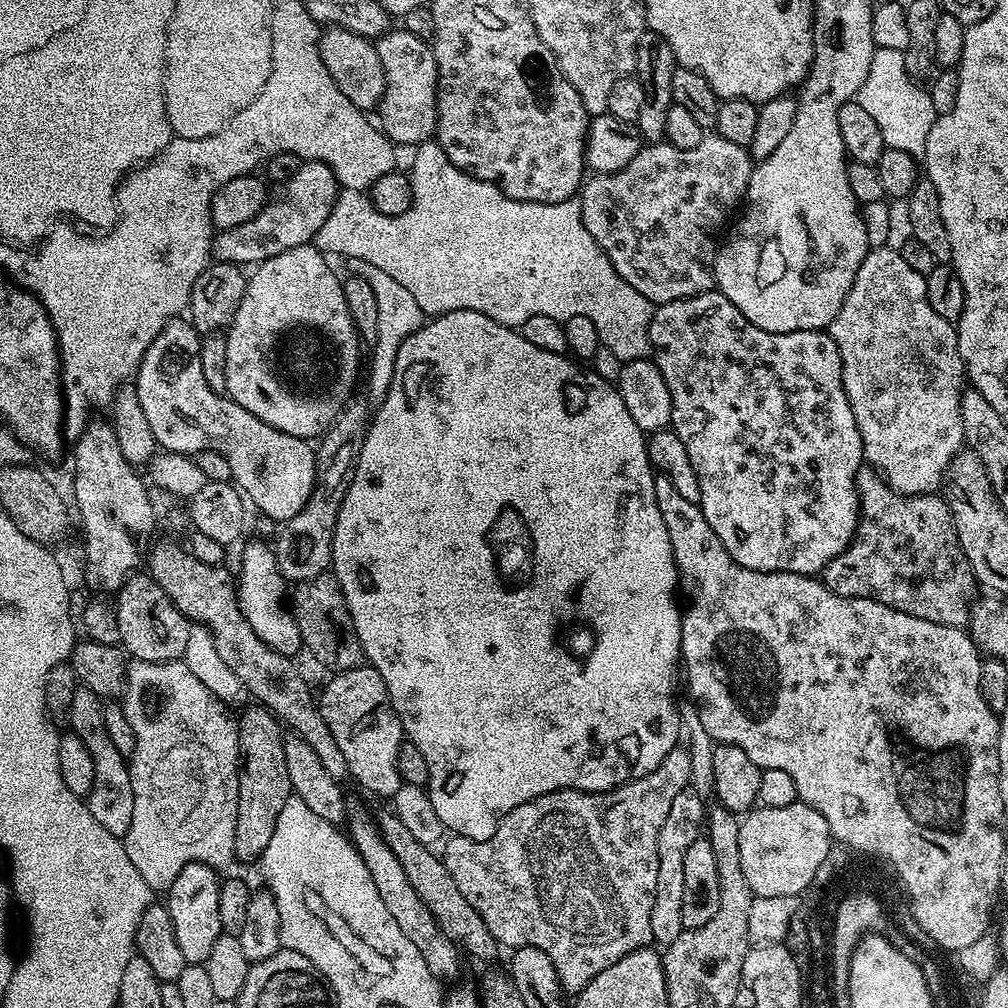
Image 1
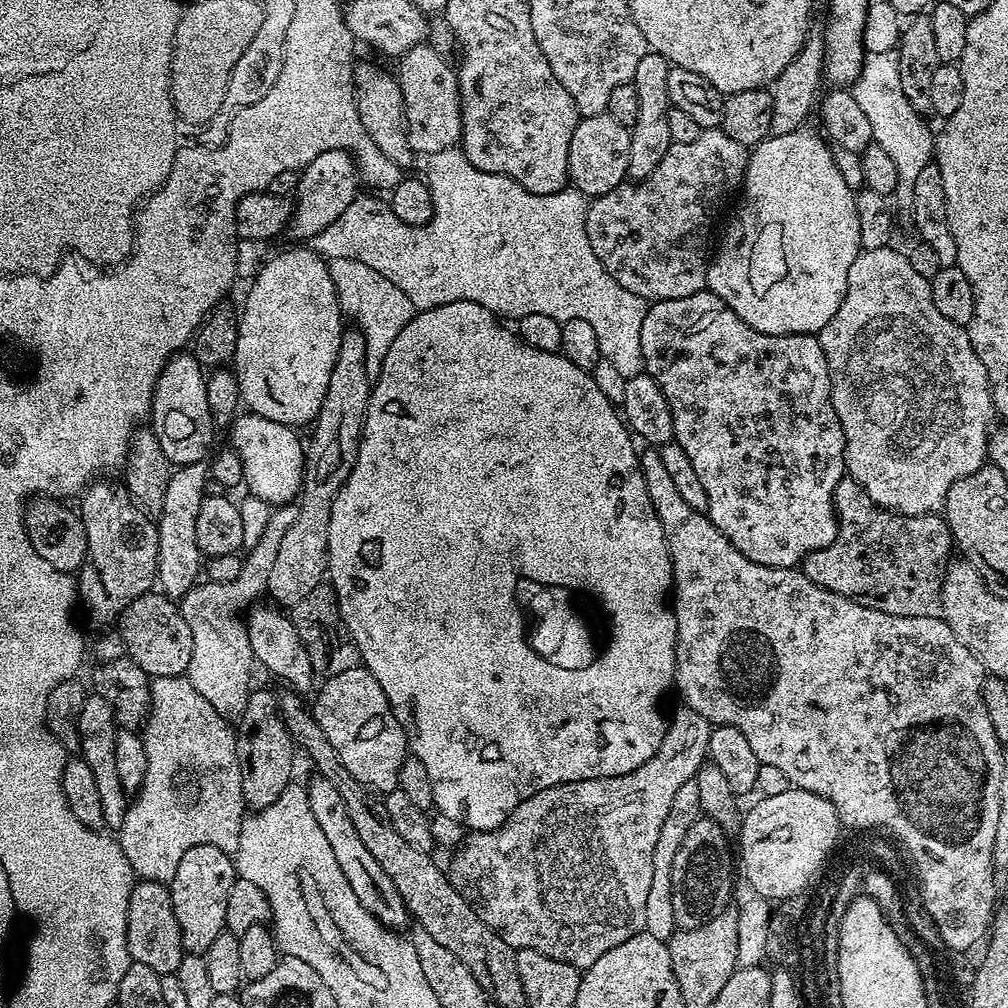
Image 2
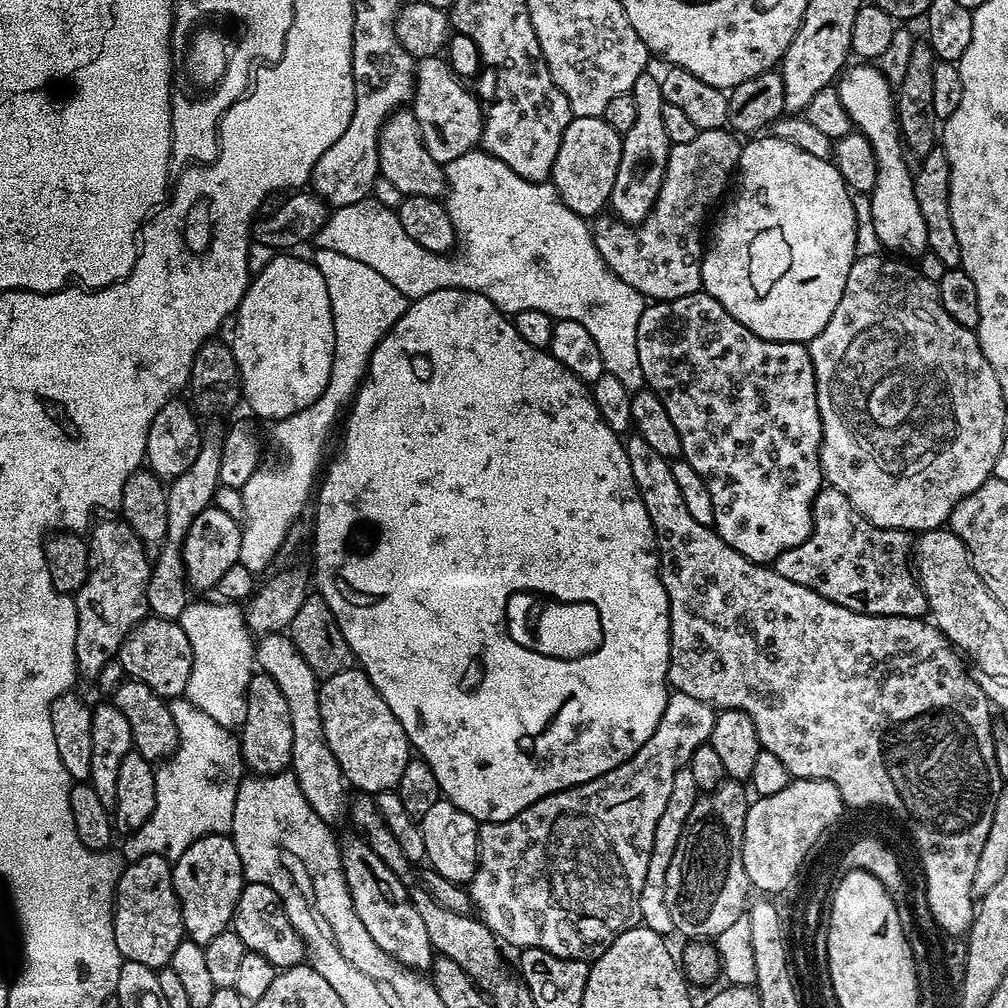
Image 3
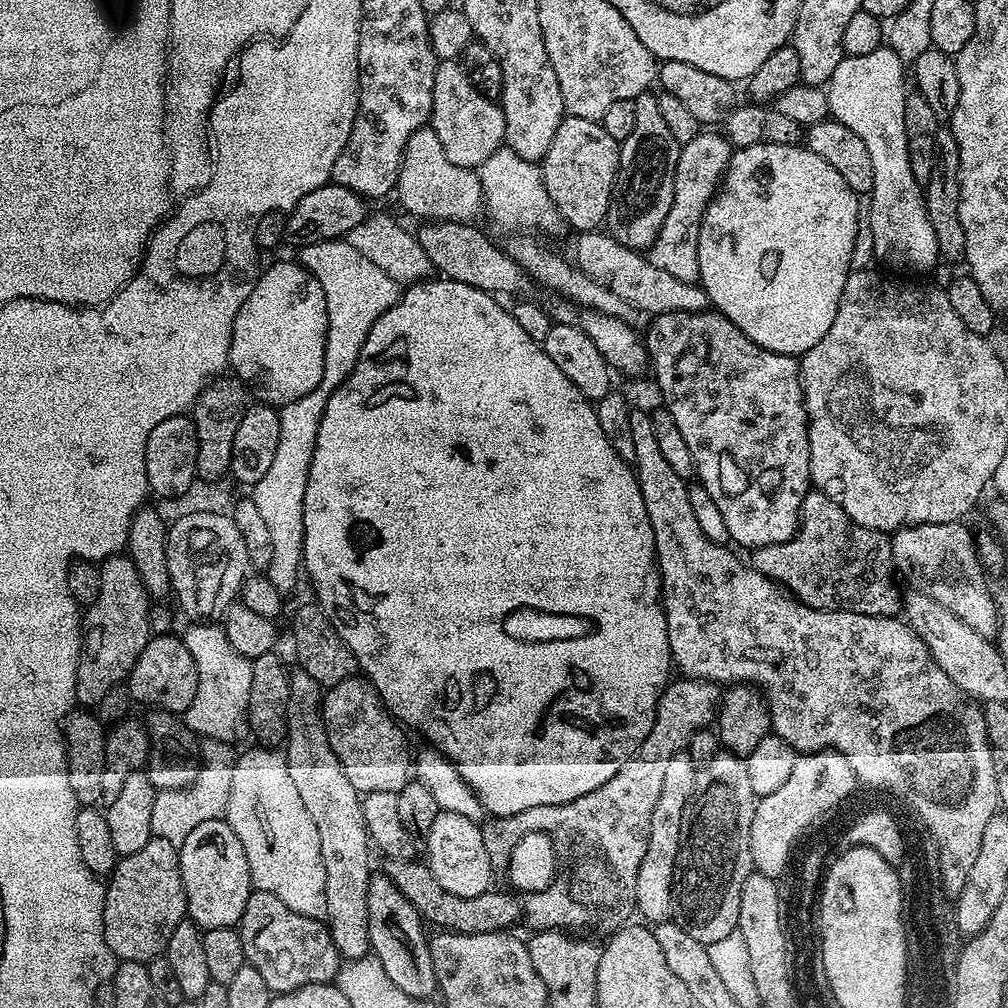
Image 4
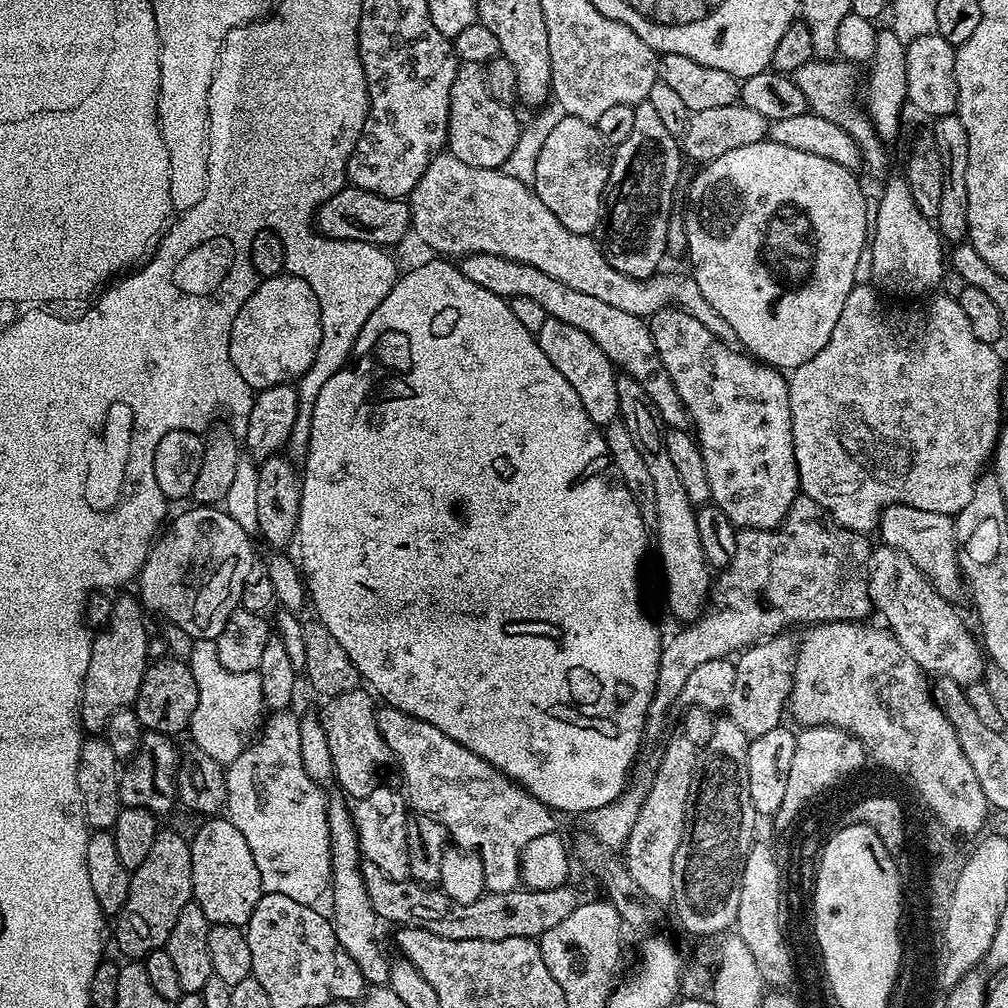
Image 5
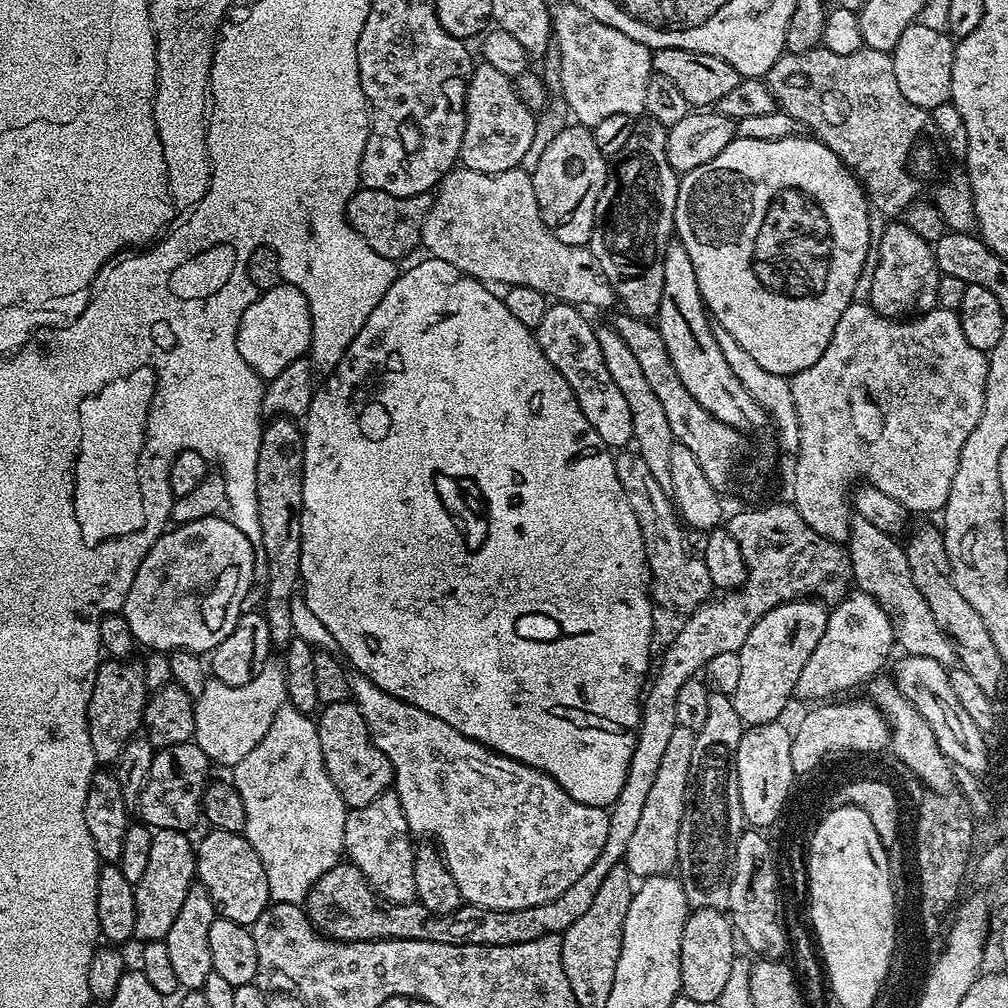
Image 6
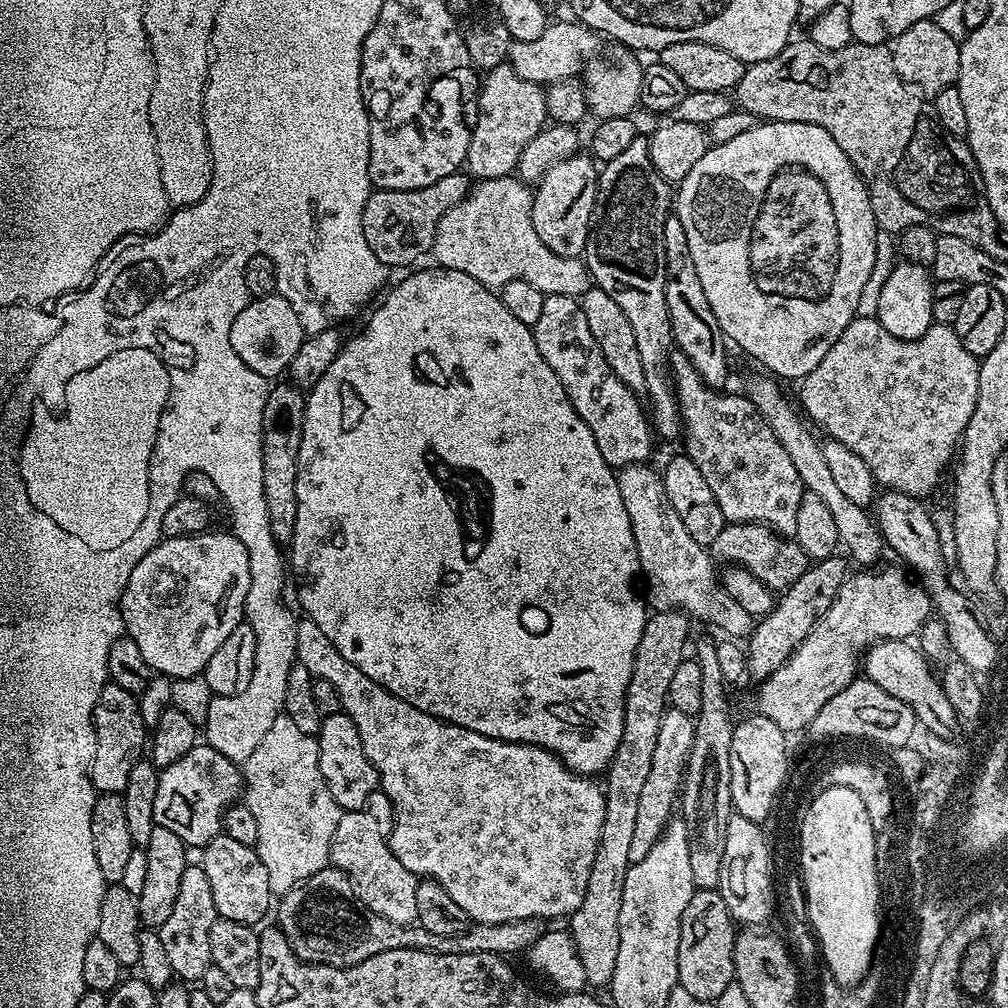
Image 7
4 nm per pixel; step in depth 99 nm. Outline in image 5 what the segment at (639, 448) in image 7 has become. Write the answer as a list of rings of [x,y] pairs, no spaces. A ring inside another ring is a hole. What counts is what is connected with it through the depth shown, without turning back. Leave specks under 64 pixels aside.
[[[553,316],[548,317],[542,330],[535,333],[535,338],[542,346],[542,354],[550,358],[550,363],[557,368],[558,374],[562,374],[562,378],[566,378],[566,382],[574,386],[574,394],[582,398],[582,406],[586,406],[586,414],[590,414],[590,418],[597,426],[607,426],[619,417],[620,399],[616,385],[618,372],[610,362],[610,358],[602,354],[594,338],[582,334],[582,330],[577,330],[567,322],[558,322],[558,318]]]

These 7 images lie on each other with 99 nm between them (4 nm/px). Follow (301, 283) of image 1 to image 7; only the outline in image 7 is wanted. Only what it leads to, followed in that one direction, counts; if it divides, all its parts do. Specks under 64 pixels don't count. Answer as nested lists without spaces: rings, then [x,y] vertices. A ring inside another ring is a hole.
[[[260,294],[249,299],[246,310],[234,318],[234,326],[230,326],[230,346],[234,346],[234,354],[256,372],[257,377],[273,378],[287,373],[294,354],[298,354],[298,346],[302,346],[306,335],[302,322],[290,306],[290,302],[279,294]]]

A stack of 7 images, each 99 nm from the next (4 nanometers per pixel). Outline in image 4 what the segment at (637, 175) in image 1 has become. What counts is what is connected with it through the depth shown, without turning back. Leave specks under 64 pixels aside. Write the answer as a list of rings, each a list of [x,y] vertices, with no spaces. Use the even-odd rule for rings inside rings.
[[[716,130],[700,131],[680,149],[674,174],[674,202],[670,206],[670,214],[666,214],[666,222],[662,222],[662,230],[658,230],[658,238],[652,243],[652,247],[647,249],[646,257],[654,266],[658,266],[658,270],[672,274],[683,284],[695,284],[699,281],[698,234],[702,218],[706,206],[720,187],[733,151],[727,136]]]

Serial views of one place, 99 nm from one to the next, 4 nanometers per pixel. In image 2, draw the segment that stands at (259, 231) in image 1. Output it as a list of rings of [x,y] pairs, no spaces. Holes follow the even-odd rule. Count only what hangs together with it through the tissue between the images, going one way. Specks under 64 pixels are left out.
[[[326,150],[326,154],[318,154],[314,162],[310,162],[300,172],[300,181],[294,193],[290,233],[293,241],[310,242],[313,237],[326,230],[334,218],[339,218],[342,210],[354,202],[358,194],[356,187],[361,187],[362,176],[351,152],[342,150]]]

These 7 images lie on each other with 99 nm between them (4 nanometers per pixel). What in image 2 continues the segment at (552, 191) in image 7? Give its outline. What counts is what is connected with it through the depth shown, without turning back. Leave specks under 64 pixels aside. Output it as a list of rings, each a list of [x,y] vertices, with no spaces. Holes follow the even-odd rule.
[[[607,112],[597,116],[577,119],[576,129],[570,138],[570,158],[568,178],[571,187],[585,198],[595,198],[610,194],[618,185],[629,179],[630,142],[632,133],[622,122],[614,122]]]

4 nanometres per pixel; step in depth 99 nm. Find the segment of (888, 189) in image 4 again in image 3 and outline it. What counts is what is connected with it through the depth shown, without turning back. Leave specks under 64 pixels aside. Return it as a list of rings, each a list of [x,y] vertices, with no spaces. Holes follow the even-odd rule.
[[[875,63],[854,64],[840,73],[835,87],[838,98],[842,98],[842,106],[846,106],[846,114],[850,114],[853,129],[863,134],[870,146],[874,146],[878,182],[874,182],[874,190],[870,193],[872,232],[882,247],[889,248],[884,249],[889,253],[900,258],[916,258],[928,251],[926,222],[922,218],[922,209],[918,207],[918,198],[914,198],[914,172],[911,167],[908,169],[909,157],[900,135],[900,126],[896,122],[894,86]]]

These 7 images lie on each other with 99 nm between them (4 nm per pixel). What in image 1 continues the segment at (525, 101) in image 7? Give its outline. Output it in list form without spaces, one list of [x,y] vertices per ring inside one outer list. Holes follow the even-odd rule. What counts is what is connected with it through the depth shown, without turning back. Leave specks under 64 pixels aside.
[[[400,28],[389,30],[375,41],[376,53],[386,74],[384,96],[378,105],[379,127],[393,145],[412,144],[419,146],[436,135],[438,106],[436,87],[438,86],[438,66],[432,53],[432,45],[427,39],[415,36]]]

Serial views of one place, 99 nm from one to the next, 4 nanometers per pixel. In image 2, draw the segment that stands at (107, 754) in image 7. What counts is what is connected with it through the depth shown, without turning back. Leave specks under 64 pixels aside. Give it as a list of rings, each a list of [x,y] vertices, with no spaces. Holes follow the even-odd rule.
[[[100,478],[89,484],[78,500],[78,503],[80,503],[78,515],[82,526],[85,528],[86,546],[88,547],[87,559],[78,569],[78,600],[82,605],[82,608],[84,604],[85,610],[88,611],[89,618],[92,619],[94,623],[106,624],[102,626],[108,626],[111,625],[108,624],[111,620],[113,623],[113,621],[119,617],[120,613],[123,612],[124,607],[127,606],[131,600],[138,598],[139,596],[144,596],[147,592],[153,591],[154,585],[156,584],[156,563],[158,562],[158,534],[156,533],[156,525],[153,517],[129,495],[127,489],[119,483],[116,483],[117,485],[111,484],[110,481],[104,479],[108,478]]]

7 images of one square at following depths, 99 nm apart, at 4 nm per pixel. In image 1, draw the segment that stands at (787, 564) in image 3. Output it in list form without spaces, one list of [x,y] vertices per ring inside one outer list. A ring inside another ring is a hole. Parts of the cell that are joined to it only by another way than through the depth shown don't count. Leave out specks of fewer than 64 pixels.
[[[868,466],[861,467],[859,474],[856,476],[856,490],[860,494],[860,521],[856,527],[856,533],[851,542],[849,542],[848,548],[842,550],[842,554],[838,554],[838,558],[834,558],[825,566],[822,573],[822,583],[834,594],[870,598],[871,600],[882,602],[899,612],[914,614],[914,618],[926,618],[930,622],[938,622],[942,626],[950,626],[951,628],[964,628],[972,619],[972,606],[974,603],[972,591],[978,588],[978,581],[976,575],[972,572],[972,567],[962,550],[962,546],[958,542],[958,534],[956,533],[952,515],[948,509],[948,501],[940,494],[904,496],[902,493],[894,491],[889,484],[885,483],[883,476],[879,472]]]

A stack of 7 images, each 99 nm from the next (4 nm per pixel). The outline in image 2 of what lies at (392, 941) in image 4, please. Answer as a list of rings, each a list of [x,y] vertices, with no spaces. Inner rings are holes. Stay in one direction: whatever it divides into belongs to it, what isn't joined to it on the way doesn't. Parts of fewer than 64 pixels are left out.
[[[318,774],[313,775],[312,781],[307,781],[306,787],[314,819],[317,820],[326,842],[330,842],[330,850],[334,850],[334,858],[338,866],[342,866],[342,874],[346,874],[346,882],[350,882],[350,890],[358,894],[358,902],[362,902],[362,906],[366,906],[366,910],[374,914],[374,918],[378,918],[387,928],[404,930],[406,927],[407,929],[410,917],[408,907],[402,902],[402,894],[398,894],[398,889],[395,888],[394,882],[390,882],[386,870],[382,870],[382,866],[378,866],[378,861],[370,854],[370,850],[366,850],[362,838],[358,838],[358,830],[354,830],[354,822],[350,822],[350,813],[346,811],[344,799],[338,795],[338,790],[334,790],[334,785],[326,782],[326,778]]]

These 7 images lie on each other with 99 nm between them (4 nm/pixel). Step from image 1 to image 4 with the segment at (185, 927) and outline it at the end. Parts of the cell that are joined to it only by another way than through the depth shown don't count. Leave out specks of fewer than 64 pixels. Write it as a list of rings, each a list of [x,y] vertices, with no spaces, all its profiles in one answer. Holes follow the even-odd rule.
[[[227,819],[211,820],[202,822],[202,826],[194,826],[194,830],[184,837],[178,851],[188,898],[187,919],[194,921],[204,932],[236,928],[252,896],[254,885],[246,850]]]

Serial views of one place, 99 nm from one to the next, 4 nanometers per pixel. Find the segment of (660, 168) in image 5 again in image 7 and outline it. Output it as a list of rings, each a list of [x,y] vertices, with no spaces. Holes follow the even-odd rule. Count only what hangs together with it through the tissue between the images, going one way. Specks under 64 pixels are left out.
[[[638,134],[618,158],[607,161],[599,169],[596,205],[582,259],[595,287],[606,290],[606,294],[618,302],[634,330],[638,355],[642,358],[642,374],[646,378],[644,392],[652,403],[650,422],[655,435],[659,439],[661,436],[664,440],[679,441],[682,425],[669,368],[674,341],[670,310],[666,306],[664,287],[669,276],[666,274],[666,250],[662,246],[662,226],[669,214],[669,181],[663,180],[658,170],[654,170],[647,139]]]

